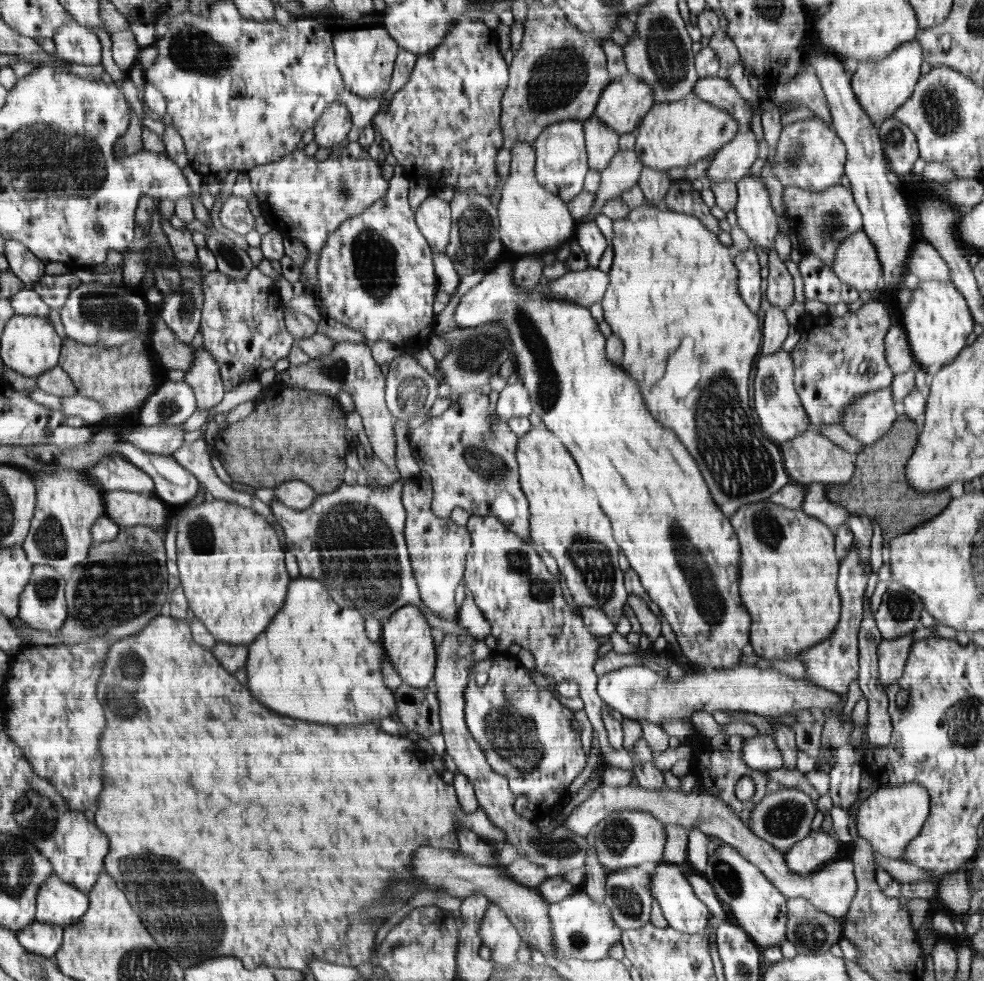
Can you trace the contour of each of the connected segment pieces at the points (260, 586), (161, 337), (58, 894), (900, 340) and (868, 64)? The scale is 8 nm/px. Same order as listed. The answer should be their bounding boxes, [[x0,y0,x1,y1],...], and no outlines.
[[170,497,290,646],[149,311,193,372],[36,875,89,928],[884,325,917,375],[851,38,923,122]]

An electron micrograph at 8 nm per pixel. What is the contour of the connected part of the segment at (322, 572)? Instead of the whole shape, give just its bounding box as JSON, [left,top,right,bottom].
[271,419,467,636]

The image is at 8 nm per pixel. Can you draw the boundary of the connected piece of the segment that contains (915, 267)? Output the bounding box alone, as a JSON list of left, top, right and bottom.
[907,239,951,280]

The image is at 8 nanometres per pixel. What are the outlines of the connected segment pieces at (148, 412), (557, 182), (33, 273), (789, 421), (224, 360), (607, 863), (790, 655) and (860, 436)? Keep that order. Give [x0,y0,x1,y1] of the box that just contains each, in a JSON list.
[[138,380,197,426],[532,120,589,204],[5,239,46,288],[752,350,810,444],[201,267,295,392],[590,812,668,871],[729,499,841,660],[841,388,899,445]]

